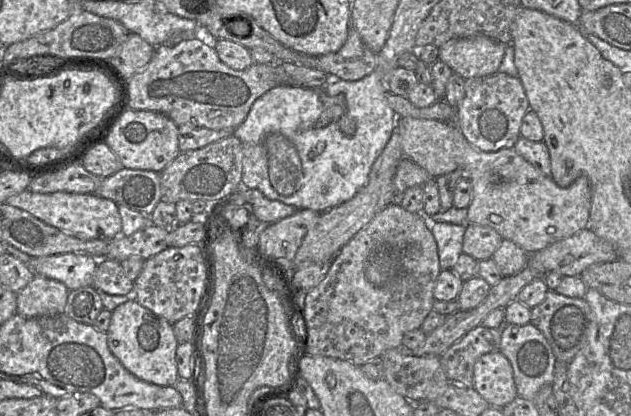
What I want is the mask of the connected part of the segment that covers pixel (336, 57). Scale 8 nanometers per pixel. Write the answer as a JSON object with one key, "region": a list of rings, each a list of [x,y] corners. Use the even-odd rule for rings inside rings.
{"region":[[[351,23],[347,40],[340,50],[315,57],[316,69],[345,81],[358,81],[371,74],[377,66],[377,54],[364,44]]]}

